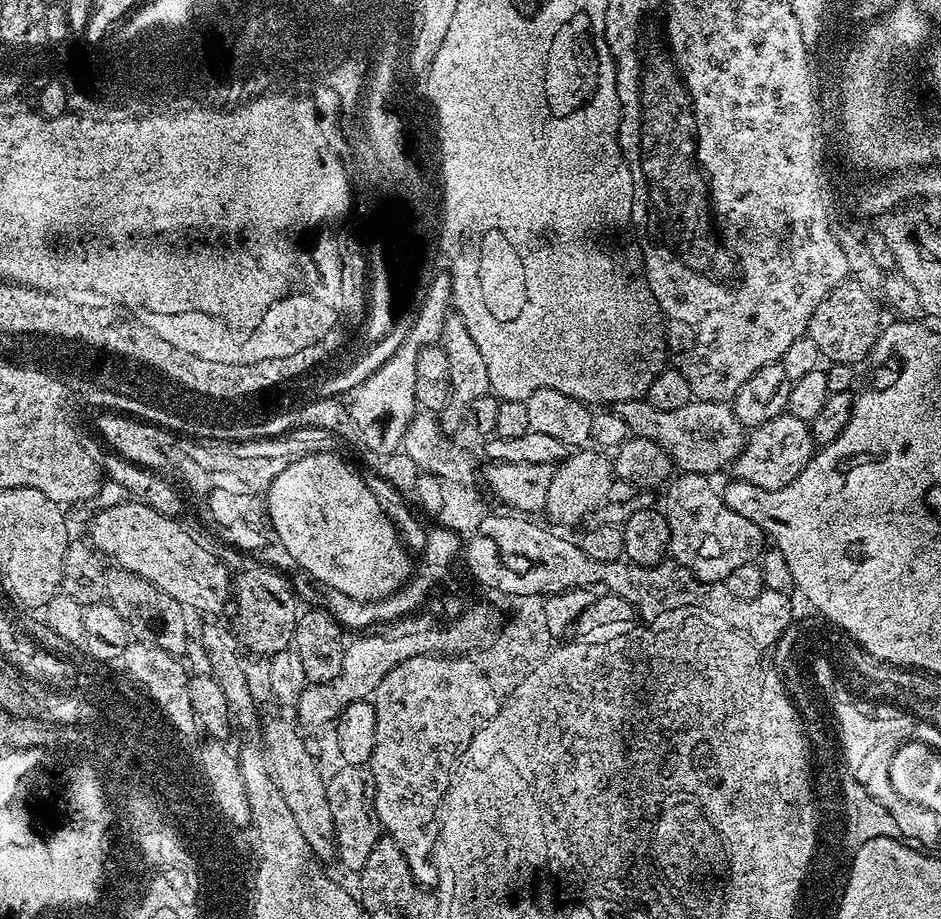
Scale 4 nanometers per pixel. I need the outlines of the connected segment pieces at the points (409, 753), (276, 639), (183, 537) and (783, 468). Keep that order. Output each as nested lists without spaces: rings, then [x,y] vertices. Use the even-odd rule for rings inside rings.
[[[429,654],[406,658],[406,662],[394,666],[394,670],[390,670],[390,674],[386,674],[386,678],[382,678],[382,682],[376,687],[374,703],[376,706],[376,737],[374,738],[374,754],[372,755],[370,767],[372,777],[376,783],[376,809],[380,819],[380,827],[391,840],[398,842],[398,850],[402,850],[402,854],[410,866],[410,874],[414,878],[414,882],[418,882],[424,888],[432,890],[435,889],[438,882],[438,870],[434,863],[434,853],[438,843],[438,813],[440,811],[440,801],[443,800],[444,792],[448,789],[448,779],[452,769],[456,767],[456,761],[460,753],[464,751],[464,747],[468,745],[472,735],[479,730],[480,725],[485,720],[491,718],[500,709],[502,700],[494,688],[489,685],[489,680],[482,674],[482,670],[479,669],[475,659],[464,654],[458,656]]]
[[[268,566],[256,567],[260,568],[244,568],[234,576],[235,631],[245,649],[270,658],[293,643],[298,619],[298,597],[289,577]]]
[[[139,502],[112,504],[96,516],[96,525],[92,528],[90,543],[97,552],[103,554],[115,567],[146,578],[158,590],[170,594],[185,609],[197,608],[200,612],[220,612],[230,604],[230,572],[228,568],[208,548],[203,548],[182,525],[172,516],[163,516],[158,510]]]
[[[785,414],[770,418],[770,422],[762,422],[762,426],[747,433],[744,449],[738,454],[734,465],[734,476],[735,479],[750,482],[750,486],[758,486],[762,490],[778,490],[794,482],[794,478],[802,474],[813,455],[814,445],[809,421]]]

